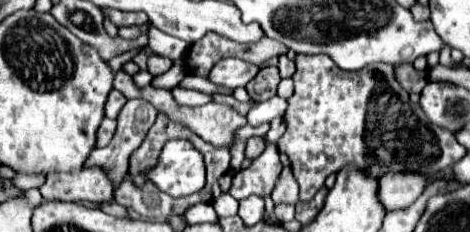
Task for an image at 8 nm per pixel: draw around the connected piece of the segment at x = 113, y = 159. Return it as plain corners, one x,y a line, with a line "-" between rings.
128,99
117,117
117,129
114,139
110,141
108,147
94,148
94,151
90,153
90,157
86,159
84,166
106,167
106,175
110,175
110,181
114,183
114,189
116,189
122,183
122,177
128,171
128,157
130,157
130,153
136,147
140,147
140,143
144,141
148,129
154,125
156,115
158,115
158,111
154,111
154,105
146,103
146,99

